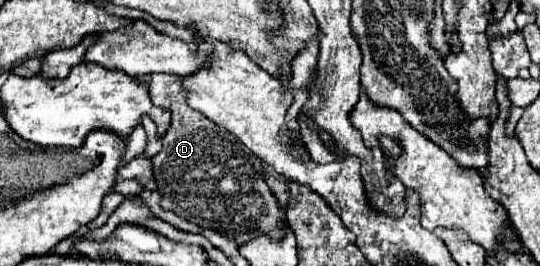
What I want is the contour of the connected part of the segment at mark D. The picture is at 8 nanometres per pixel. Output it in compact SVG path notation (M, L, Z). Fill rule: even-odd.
M153 73L141 79L149 83L149 95L155 106L167 108L173 115L173 123L163 135L163 149L151 159L161 207L199 227L235 239L239 247L259 235L281 241L287 217L265 181L263 161L251 151L245 151L229 131L209 123L209 119L185 103L179 75Z

